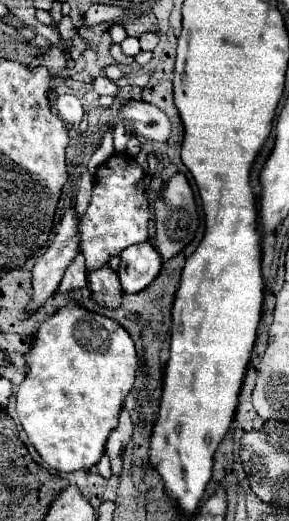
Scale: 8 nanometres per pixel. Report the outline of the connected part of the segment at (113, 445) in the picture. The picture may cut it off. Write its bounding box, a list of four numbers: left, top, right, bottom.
[107,411,133,475]

